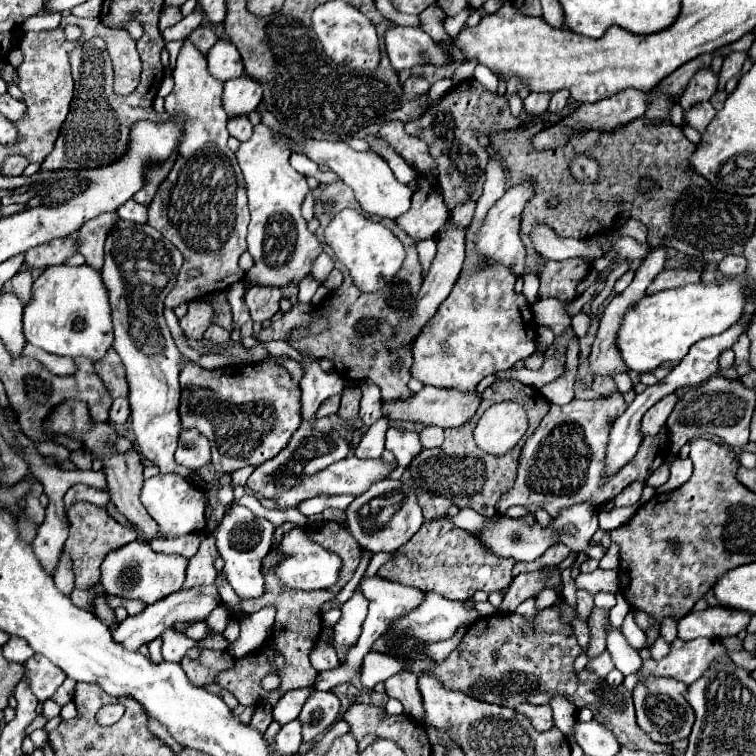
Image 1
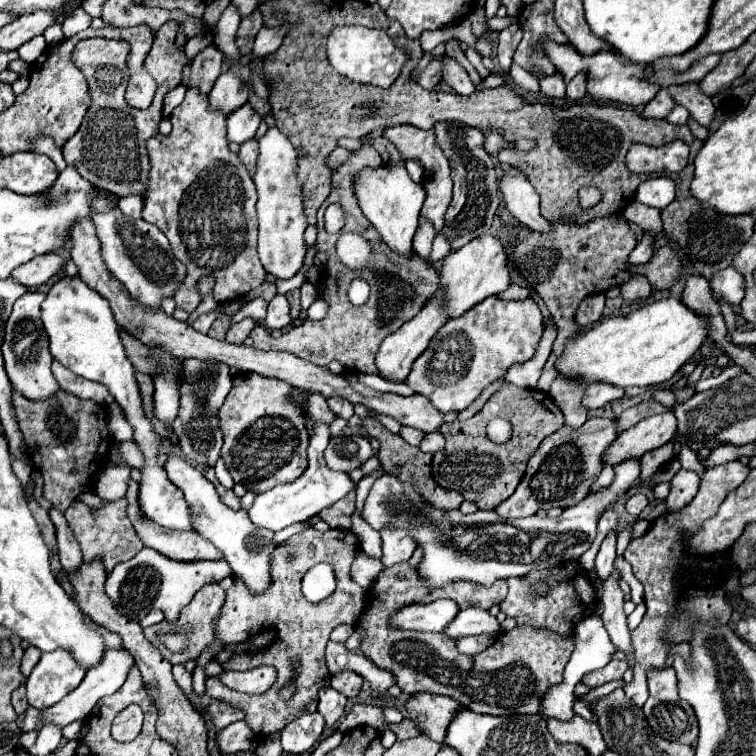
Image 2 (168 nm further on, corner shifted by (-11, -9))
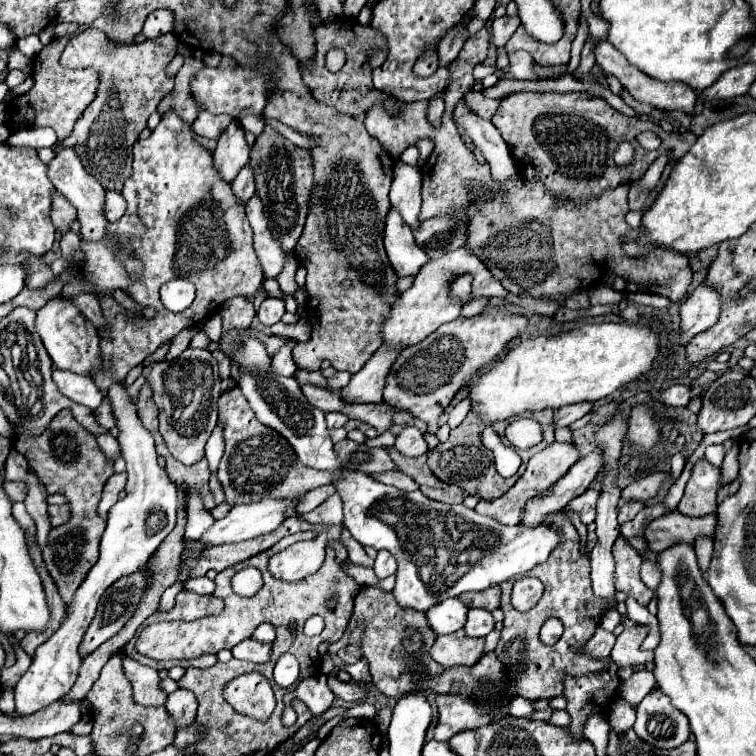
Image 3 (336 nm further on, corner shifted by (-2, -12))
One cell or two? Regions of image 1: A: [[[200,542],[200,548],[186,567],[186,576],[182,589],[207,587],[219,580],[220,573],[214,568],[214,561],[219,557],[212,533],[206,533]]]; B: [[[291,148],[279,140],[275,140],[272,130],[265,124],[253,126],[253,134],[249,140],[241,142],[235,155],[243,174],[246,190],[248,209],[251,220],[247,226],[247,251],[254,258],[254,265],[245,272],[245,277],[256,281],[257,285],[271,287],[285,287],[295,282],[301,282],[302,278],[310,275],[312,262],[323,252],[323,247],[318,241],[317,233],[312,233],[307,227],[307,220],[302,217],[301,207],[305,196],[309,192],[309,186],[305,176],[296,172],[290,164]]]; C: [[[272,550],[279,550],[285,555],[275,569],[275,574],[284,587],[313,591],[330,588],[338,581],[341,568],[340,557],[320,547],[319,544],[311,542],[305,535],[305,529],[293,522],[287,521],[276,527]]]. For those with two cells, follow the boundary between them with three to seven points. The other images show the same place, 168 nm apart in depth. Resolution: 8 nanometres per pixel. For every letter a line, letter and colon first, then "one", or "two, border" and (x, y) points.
A: one
B: one
C: one

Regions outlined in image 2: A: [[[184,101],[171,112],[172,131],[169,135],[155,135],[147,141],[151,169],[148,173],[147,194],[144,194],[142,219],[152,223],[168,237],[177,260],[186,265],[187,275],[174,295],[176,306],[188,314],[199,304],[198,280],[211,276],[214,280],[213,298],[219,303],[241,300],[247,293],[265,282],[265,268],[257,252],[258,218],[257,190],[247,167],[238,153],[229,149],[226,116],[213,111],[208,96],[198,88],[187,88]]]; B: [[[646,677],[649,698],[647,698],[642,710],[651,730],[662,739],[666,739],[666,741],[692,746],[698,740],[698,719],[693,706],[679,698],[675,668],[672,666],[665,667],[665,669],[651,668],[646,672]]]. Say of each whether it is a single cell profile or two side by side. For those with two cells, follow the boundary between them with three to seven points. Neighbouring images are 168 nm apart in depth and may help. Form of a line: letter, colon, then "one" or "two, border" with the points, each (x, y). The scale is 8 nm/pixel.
A: one
B: one

